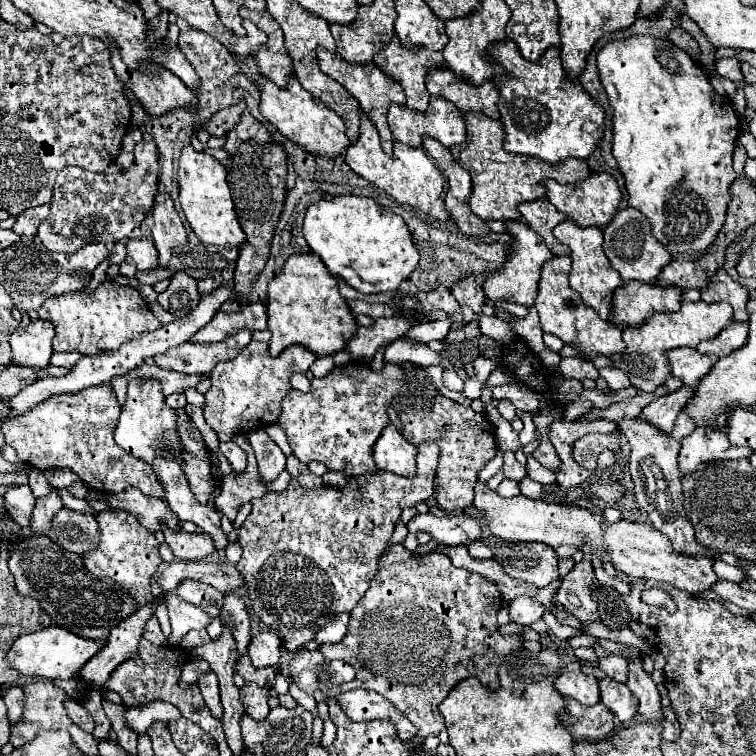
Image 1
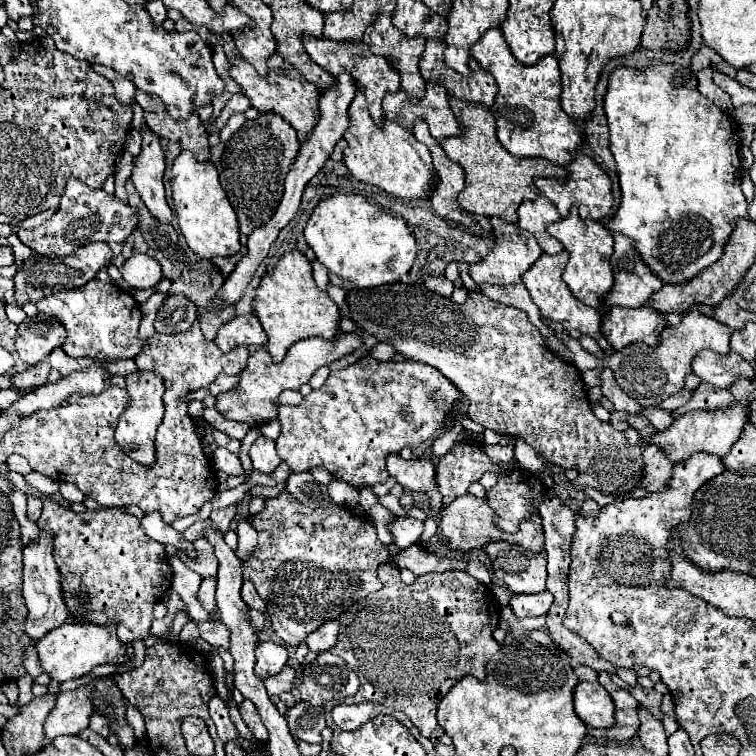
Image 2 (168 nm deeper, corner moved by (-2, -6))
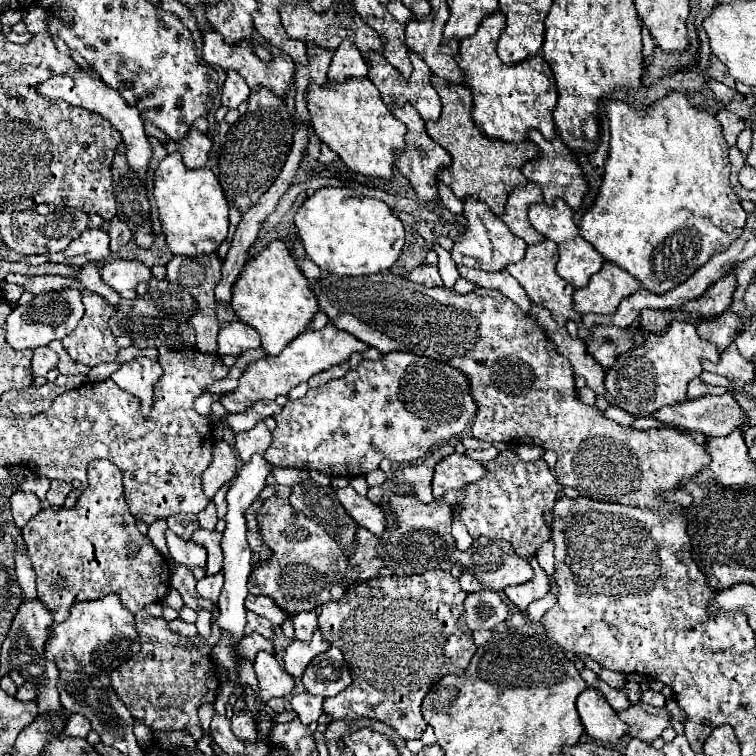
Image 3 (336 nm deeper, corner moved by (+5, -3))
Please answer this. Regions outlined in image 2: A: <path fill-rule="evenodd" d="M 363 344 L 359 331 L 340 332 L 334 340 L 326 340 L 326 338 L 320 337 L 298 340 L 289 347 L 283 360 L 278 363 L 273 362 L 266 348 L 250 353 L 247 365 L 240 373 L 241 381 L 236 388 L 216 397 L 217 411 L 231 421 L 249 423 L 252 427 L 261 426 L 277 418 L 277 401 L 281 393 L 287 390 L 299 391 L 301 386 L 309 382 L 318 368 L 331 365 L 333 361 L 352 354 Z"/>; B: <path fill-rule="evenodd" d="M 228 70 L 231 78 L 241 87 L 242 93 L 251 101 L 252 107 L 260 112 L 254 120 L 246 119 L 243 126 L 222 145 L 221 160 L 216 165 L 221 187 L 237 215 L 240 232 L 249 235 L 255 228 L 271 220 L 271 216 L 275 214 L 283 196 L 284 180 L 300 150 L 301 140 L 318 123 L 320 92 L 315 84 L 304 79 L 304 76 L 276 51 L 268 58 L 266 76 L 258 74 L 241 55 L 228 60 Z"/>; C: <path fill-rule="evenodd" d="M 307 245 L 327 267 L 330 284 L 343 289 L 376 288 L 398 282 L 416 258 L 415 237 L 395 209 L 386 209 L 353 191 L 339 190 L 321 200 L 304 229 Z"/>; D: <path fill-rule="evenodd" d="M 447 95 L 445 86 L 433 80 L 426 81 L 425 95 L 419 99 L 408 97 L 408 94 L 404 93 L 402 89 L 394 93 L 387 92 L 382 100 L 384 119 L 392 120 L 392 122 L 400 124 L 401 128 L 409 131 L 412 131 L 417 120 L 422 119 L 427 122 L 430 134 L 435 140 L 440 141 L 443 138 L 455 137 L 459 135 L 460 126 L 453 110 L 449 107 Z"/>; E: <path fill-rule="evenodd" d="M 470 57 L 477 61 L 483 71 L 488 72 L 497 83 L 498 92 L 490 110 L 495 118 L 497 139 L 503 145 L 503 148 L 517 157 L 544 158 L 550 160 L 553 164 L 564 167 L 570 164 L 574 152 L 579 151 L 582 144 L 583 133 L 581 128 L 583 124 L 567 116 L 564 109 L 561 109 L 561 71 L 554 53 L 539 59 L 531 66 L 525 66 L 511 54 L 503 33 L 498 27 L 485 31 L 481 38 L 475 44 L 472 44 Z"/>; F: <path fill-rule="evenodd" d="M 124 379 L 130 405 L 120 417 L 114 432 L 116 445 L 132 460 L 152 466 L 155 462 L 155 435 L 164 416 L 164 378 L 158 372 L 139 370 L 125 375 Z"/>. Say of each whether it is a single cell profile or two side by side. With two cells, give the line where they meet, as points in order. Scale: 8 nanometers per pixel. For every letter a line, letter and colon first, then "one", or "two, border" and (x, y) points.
A: one
B: two, border (260, 113), (273, 111), (280, 115), (301, 138)
C: one
D: one
E: one
F: one

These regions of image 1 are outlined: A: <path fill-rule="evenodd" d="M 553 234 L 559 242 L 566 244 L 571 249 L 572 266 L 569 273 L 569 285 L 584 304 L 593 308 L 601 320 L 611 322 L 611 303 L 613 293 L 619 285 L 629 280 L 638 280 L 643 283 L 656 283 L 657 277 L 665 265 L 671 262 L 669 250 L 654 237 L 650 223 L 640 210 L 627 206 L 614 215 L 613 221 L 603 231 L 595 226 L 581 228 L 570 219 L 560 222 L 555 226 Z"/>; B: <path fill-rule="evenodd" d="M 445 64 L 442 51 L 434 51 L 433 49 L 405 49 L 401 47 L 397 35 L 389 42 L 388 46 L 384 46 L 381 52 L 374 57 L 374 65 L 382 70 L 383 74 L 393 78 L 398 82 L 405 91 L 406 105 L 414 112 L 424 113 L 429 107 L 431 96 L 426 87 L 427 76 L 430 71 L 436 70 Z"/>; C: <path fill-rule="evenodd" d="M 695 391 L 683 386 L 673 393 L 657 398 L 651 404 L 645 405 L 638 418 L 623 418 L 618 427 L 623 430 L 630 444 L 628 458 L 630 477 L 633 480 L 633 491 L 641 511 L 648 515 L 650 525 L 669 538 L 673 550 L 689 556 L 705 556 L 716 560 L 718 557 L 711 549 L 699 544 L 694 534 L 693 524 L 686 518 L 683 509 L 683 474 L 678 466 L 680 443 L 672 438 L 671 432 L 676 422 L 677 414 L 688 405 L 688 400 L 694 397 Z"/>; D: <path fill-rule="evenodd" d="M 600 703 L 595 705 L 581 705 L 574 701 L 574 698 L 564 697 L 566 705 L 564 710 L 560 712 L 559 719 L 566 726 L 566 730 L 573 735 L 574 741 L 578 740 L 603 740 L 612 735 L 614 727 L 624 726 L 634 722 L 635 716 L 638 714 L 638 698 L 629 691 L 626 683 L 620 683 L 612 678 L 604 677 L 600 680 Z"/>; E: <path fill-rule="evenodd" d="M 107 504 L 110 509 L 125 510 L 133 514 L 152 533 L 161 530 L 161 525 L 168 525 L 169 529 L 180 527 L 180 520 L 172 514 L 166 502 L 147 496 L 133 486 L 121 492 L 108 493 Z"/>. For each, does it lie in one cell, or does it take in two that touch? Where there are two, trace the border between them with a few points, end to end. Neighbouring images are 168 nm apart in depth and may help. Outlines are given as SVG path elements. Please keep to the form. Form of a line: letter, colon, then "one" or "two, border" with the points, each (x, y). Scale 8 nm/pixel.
A: two, border (603, 231), (602, 249), (612, 267), (620, 275), (622, 282)
B: one
C: two, border (637, 418), (650, 422), (663, 433), (669, 435)
D: two, border (599, 703), (611, 712), (617, 724)
E: one

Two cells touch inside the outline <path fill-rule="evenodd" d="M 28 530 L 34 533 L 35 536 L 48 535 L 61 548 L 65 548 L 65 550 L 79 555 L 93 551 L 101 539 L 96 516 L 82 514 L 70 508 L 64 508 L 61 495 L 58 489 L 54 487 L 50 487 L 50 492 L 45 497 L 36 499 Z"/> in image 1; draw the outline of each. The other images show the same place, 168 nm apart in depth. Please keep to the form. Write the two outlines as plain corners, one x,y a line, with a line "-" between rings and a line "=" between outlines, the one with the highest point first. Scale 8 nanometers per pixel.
50,487
50,492
45,497
36,499
33,516
30,519
29,532
35,536
48,535
52,525
53,515
64,508
58,489
=
61,508
53,515
48,537
69,552
84,555
93,551
101,539
96,516

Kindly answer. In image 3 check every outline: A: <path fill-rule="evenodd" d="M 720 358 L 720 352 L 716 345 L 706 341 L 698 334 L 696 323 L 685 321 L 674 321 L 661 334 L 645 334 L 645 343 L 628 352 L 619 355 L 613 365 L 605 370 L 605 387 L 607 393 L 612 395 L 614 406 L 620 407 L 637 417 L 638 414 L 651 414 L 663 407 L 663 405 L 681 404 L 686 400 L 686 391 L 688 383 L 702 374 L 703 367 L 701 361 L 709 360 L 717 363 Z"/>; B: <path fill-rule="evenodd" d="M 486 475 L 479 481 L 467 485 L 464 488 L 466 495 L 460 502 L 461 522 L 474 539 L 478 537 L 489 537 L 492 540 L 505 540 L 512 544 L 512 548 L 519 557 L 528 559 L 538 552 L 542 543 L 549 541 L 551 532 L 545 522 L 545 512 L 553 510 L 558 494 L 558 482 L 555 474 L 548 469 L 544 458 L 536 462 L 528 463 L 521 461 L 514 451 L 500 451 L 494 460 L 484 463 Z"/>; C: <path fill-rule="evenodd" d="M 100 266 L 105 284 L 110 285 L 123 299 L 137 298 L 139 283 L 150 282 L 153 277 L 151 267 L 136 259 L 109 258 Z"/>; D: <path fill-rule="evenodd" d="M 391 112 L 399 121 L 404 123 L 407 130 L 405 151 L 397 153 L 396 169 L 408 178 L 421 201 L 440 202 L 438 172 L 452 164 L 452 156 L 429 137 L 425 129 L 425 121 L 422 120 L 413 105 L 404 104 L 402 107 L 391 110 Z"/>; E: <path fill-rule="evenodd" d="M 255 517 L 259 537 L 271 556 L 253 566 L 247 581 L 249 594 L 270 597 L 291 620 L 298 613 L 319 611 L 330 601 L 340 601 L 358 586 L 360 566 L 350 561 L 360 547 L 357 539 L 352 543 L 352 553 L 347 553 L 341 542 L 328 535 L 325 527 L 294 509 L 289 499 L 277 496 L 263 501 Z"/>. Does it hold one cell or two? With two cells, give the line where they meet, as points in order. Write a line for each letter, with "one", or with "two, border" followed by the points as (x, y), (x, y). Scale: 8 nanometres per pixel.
A: one
B: one
C: one
D: one
E: one

